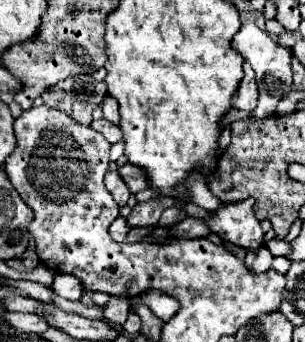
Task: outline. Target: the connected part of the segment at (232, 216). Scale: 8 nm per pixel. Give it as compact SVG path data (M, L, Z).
M252 198L238 204L224 204L206 220L206 224L214 234L240 248L258 250L264 246L264 230L254 218Z

